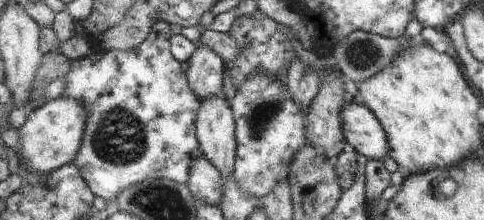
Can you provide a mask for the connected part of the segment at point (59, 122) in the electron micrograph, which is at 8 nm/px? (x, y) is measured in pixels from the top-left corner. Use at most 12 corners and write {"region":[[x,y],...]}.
{"region":[[61,95],[19,128],[20,162],[48,175],[75,162],[87,110]]}

